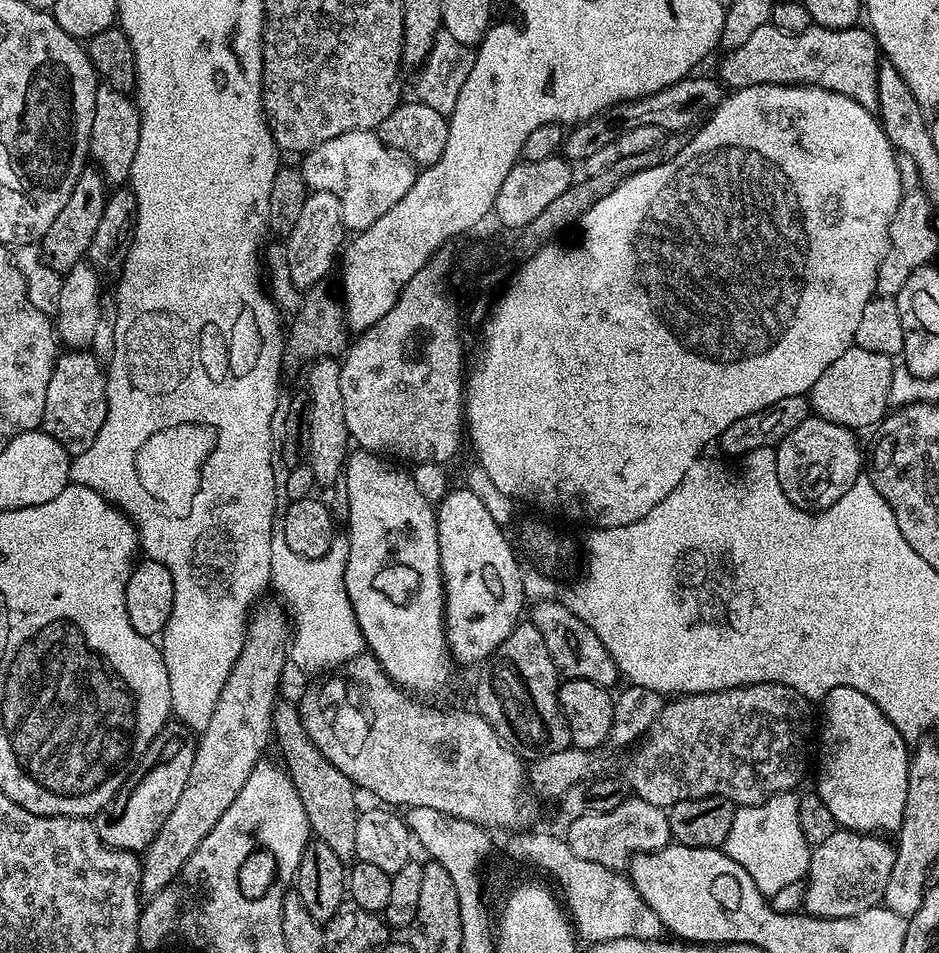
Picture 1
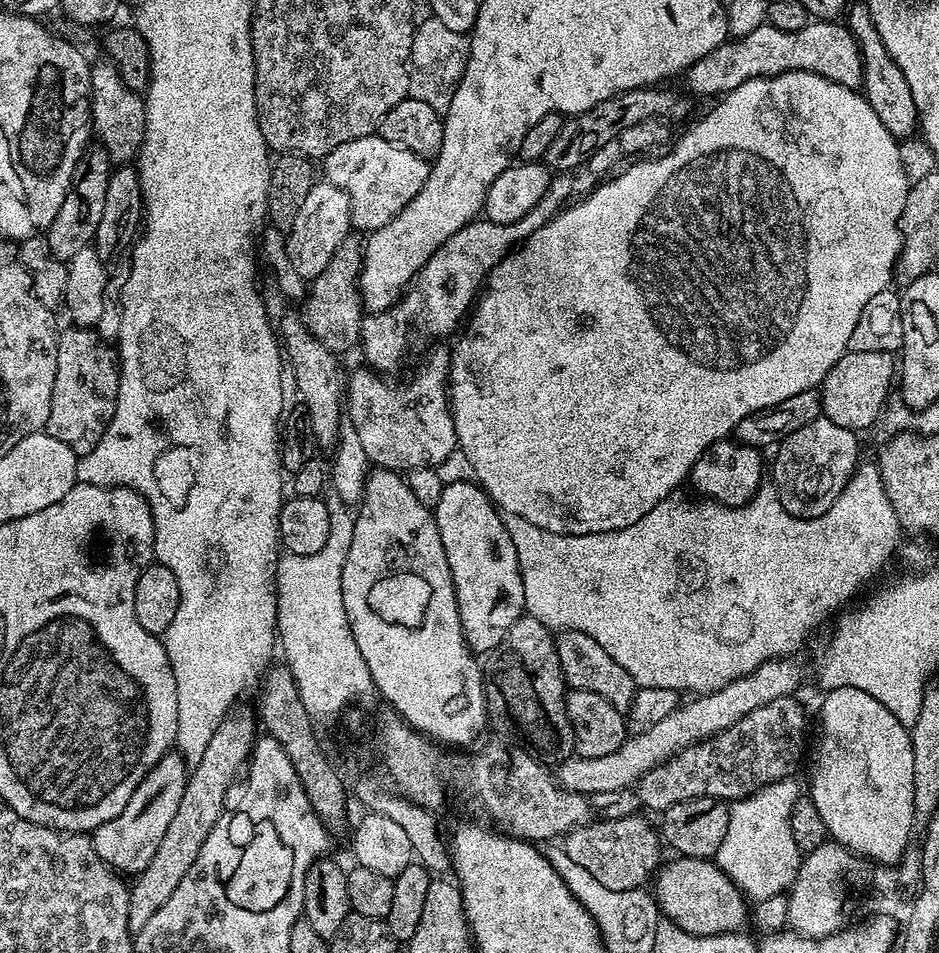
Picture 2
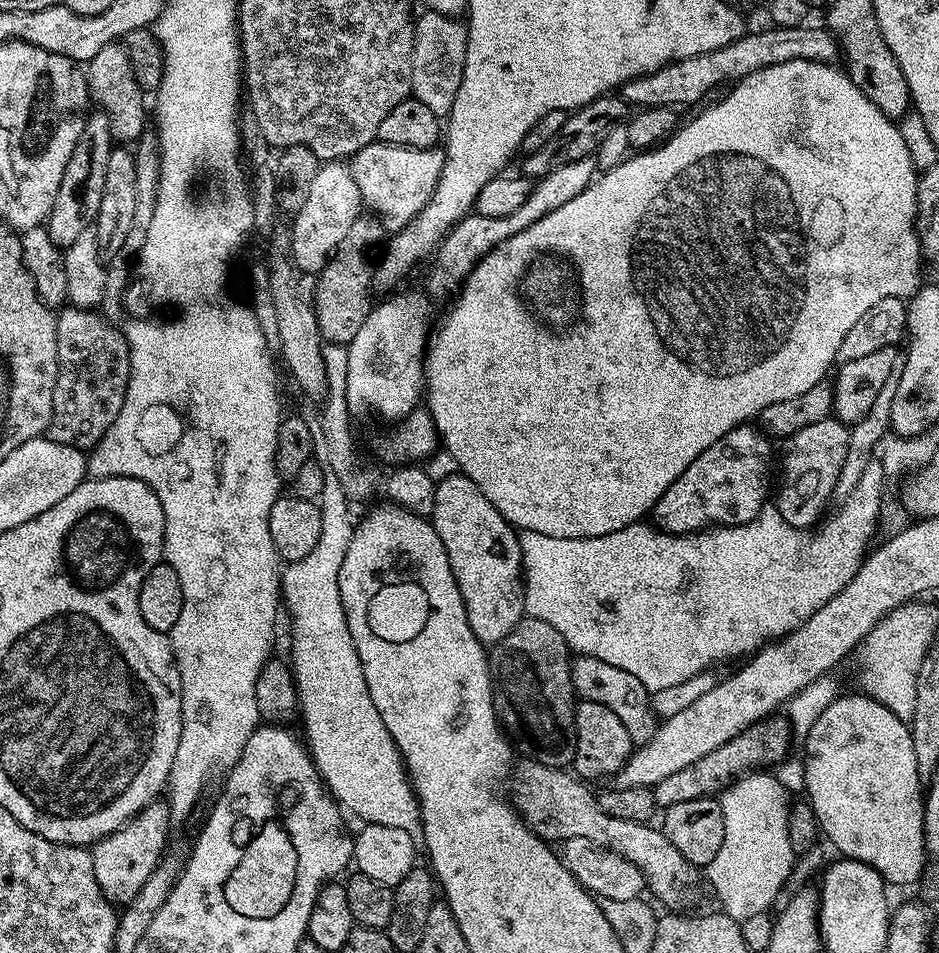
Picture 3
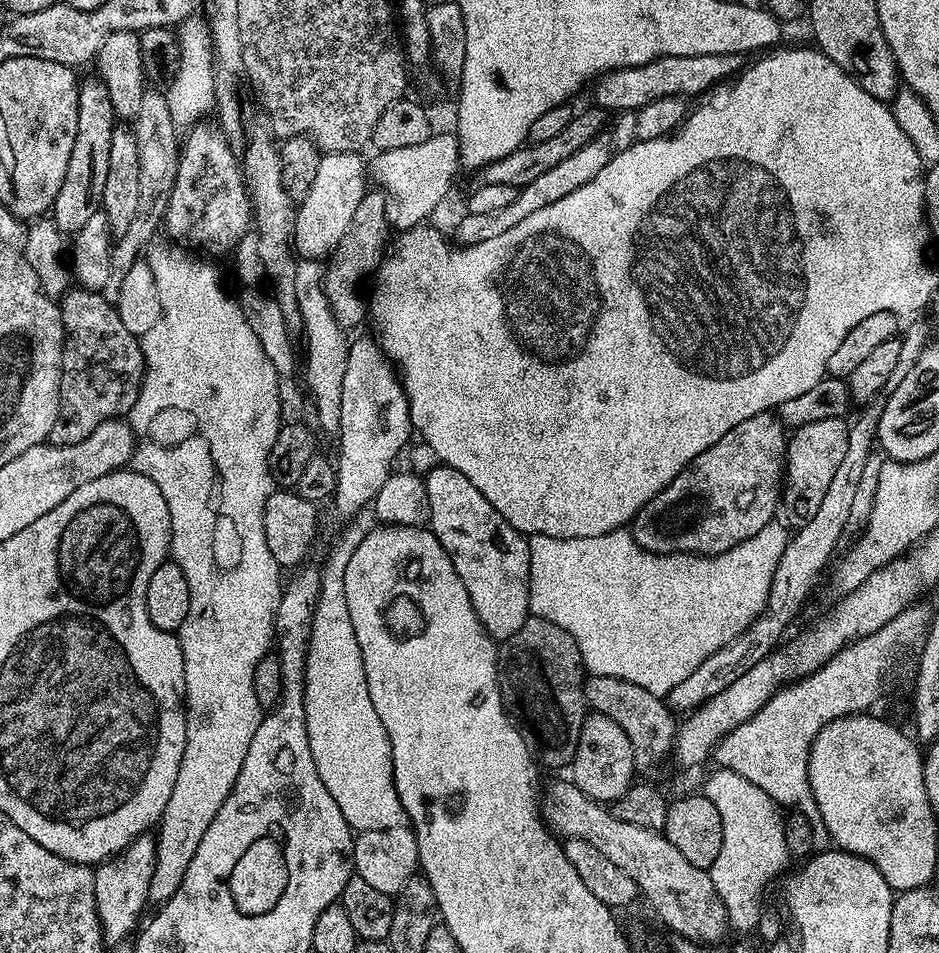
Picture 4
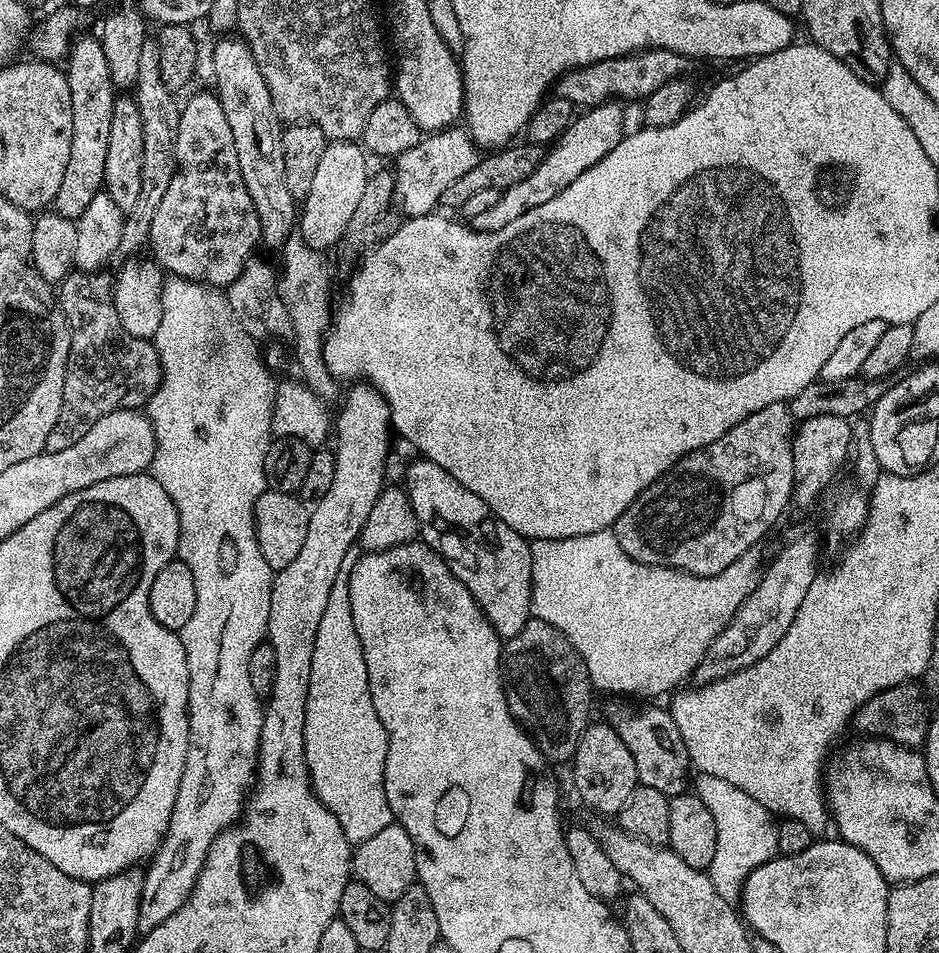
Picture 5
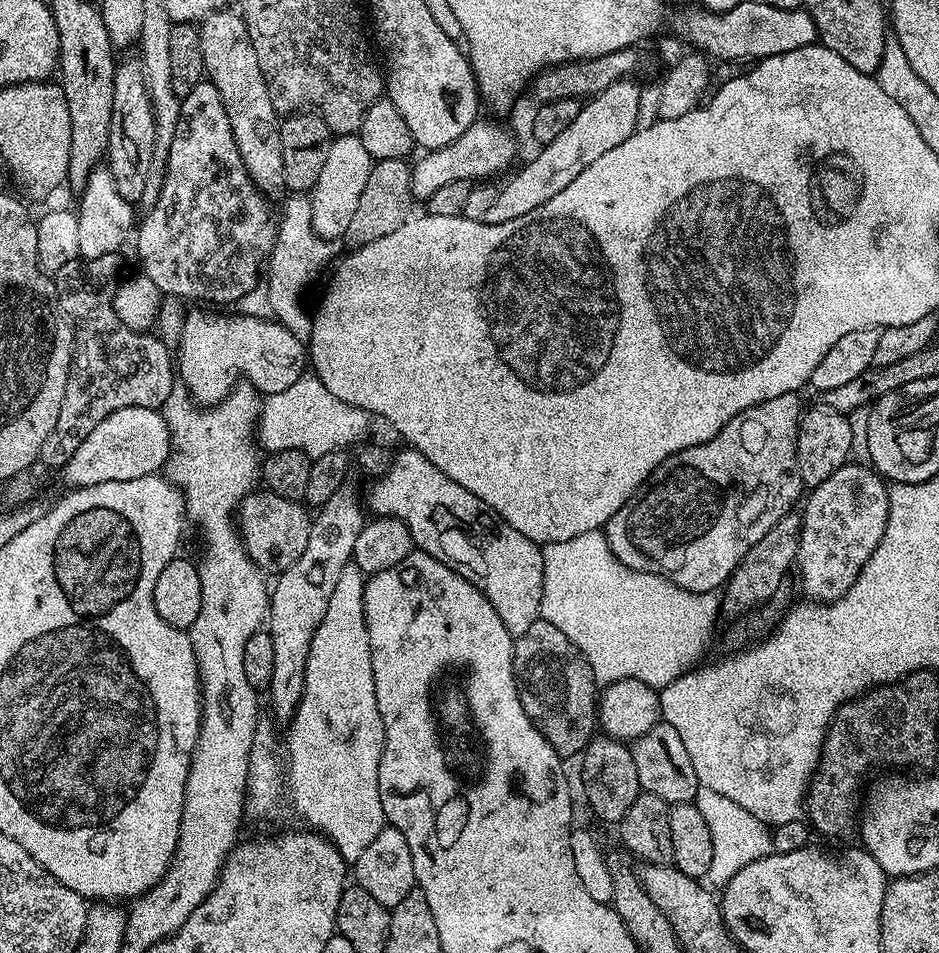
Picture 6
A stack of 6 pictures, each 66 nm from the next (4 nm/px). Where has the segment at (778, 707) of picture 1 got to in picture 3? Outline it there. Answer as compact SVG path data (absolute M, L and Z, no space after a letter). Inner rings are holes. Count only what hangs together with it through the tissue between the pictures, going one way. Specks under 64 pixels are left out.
M773 714L759 724L751 724L742 734L718 746L718 750L706 754L706 758L698 758L698 762L686 766L686 770L678 770L678 774L670 774L670 778L662 778L662 782L658 782L654 789L657 805L665 809L694 798L715 797L733 780L739 780L753 770L768 770L779 765L789 755L788 747L794 739L793 734L791 723L780 714Z

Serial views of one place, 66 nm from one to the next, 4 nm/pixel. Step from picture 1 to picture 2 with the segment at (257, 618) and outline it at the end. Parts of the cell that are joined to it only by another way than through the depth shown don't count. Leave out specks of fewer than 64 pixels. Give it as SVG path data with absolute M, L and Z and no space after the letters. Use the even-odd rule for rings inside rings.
M239 712L230 714L220 723L218 730L214 730L214 738L210 738L210 746L206 746L206 754L202 754L202 762L195 764L188 777L182 802L174 814L174 819L170 821L166 835L162 837L158 851L154 853L154 858L150 858L150 866L146 870L135 873L133 880L136 881L131 881L128 890L130 902L128 928L133 934L140 932L142 926L150 922L150 917L170 899L170 894L174 894L178 882L186 878L186 870L194 866L194 858L198 858L198 850L202 850L202 842L206 842L210 830L214 830L214 822L218 822L218 818L224 812L228 793L233 791L242 769L249 763L252 745L258 739L258 724L253 717L252 721L246 713Z

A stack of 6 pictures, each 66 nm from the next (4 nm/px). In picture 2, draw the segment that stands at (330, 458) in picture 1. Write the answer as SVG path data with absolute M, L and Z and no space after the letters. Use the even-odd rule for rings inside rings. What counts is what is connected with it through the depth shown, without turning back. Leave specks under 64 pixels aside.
M299 311L288 312L278 320L278 336L282 341L286 360L292 363L292 376L296 379L296 392L300 395L299 403L308 411L308 421L312 427L312 439L317 449L335 449L340 439L340 421L346 408L345 381L340 380L340 364L337 353L326 350L306 326Z

